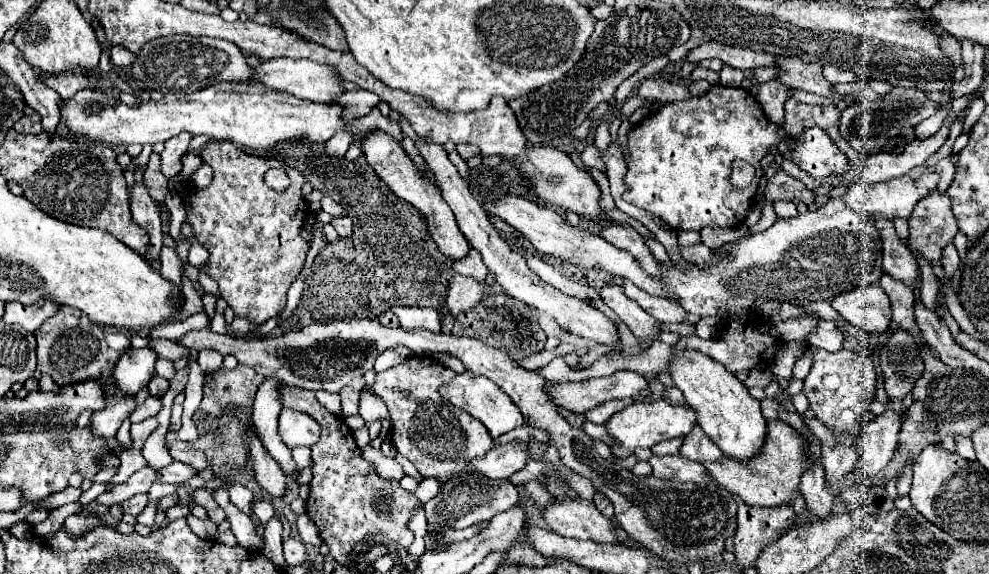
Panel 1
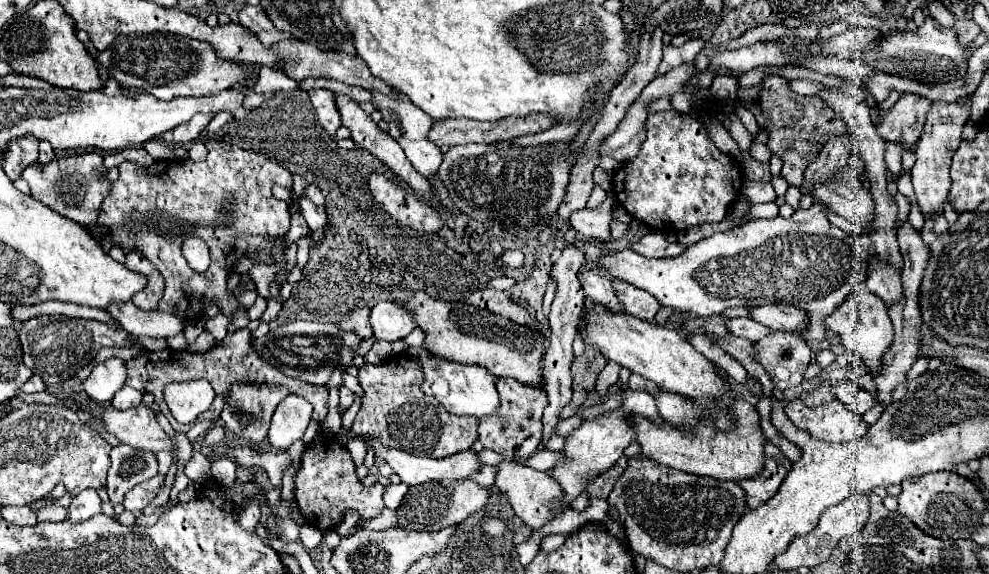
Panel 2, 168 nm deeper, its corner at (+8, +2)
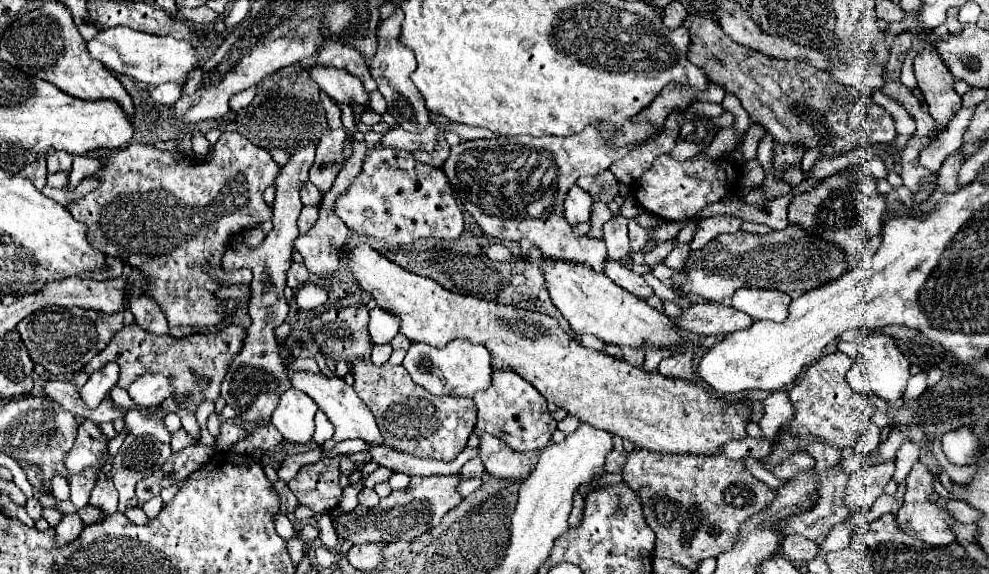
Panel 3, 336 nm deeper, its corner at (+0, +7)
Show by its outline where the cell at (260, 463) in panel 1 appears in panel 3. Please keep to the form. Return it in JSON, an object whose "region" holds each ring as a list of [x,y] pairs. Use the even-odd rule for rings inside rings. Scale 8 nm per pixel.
{"region":[[[303,146],[295,150],[289,158],[289,162],[281,168],[279,178],[275,180],[277,186],[277,196],[273,202],[273,230],[267,234],[265,242],[259,244],[257,248],[249,250],[245,244],[235,244],[227,248],[227,254],[223,256],[223,266],[226,272],[238,269],[238,266],[251,268],[253,273],[252,283],[250,284],[251,298],[248,311],[253,324],[249,326],[247,342],[243,350],[235,356],[231,362],[227,376],[221,384],[221,396],[225,402],[237,412],[237,418],[241,418],[247,424],[267,424],[271,420],[273,410],[277,408],[279,396],[293,388],[287,370],[283,368],[279,350],[277,350],[277,340],[273,334],[273,328],[283,324],[289,304],[283,296],[285,288],[285,272],[291,266],[291,252],[293,252],[293,240],[299,236],[297,230],[297,216],[301,214],[301,188],[309,180],[307,172],[313,164],[315,158],[315,146]]]}

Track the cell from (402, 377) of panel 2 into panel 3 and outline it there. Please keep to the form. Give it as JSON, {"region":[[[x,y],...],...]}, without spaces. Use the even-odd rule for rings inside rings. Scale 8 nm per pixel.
{"region":[[[359,358],[353,362],[353,372],[355,392],[375,414],[385,442],[395,450],[419,458],[437,458],[449,462],[455,460],[457,454],[467,446],[467,438],[477,420],[473,400],[427,394],[427,390],[415,386],[403,366],[391,366],[391,362],[375,366],[371,360]]]}

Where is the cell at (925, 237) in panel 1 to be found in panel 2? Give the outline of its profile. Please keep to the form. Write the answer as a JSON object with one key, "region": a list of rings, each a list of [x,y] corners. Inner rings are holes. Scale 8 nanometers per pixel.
{"region":[[[935,103],[935,107],[931,107],[927,111],[925,129],[923,129],[923,135],[921,135],[917,149],[915,149],[917,163],[911,169],[911,181],[915,187],[917,203],[919,203],[925,217],[931,215],[935,209],[941,209],[943,201],[949,195],[949,189],[951,189],[951,179],[949,179],[951,157],[961,143],[961,129],[969,121],[969,117],[971,117],[971,109],[961,107],[957,103]]]}

